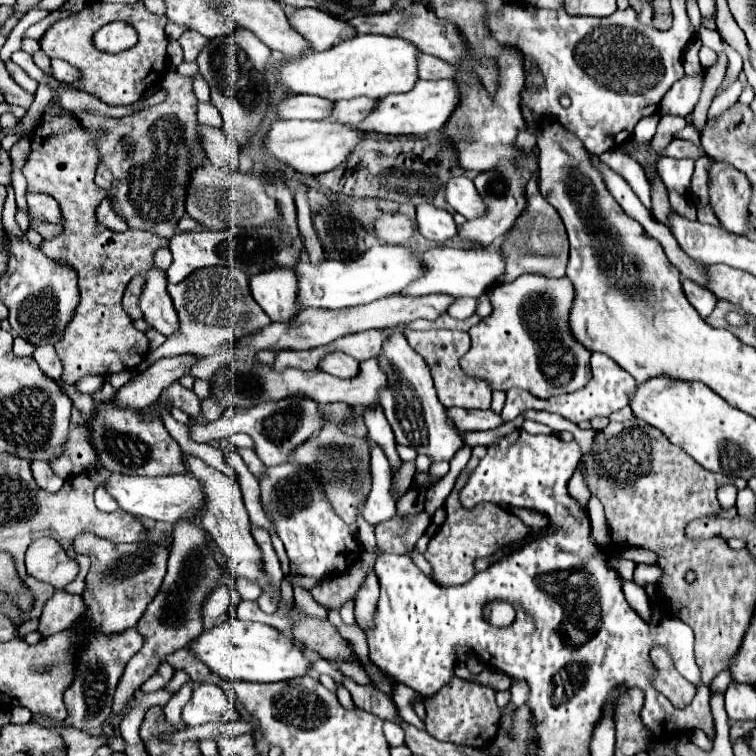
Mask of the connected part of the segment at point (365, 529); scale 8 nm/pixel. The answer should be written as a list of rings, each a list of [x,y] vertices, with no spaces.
[[[364,505],[360,506],[357,516],[358,541],[365,552],[377,552],[378,547],[375,537],[375,528],[364,520],[362,516],[363,506]]]

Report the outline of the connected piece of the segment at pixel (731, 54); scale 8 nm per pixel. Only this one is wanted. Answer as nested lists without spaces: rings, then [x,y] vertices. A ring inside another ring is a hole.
[[[726,46],[726,52],[728,52],[728,72],[726,72],[726,80],[724,80],[720,90],[726,90],[726,86],[730,86],[736,80],[736,76],[740,74],[740,70],[742,70],[740,54],[736,50],[732,50],[730,46]]]

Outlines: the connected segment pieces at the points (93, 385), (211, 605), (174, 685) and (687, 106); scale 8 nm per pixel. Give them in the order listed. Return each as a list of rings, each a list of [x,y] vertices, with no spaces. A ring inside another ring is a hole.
[[[86,376],[86,378],[82,378],[78,384],[76,384],[76,390],[78,392],[82,392],[82,394],[92,394],[92,392],[96,392],[98,390],[98,386],[102,386],[104,384],[104,378],[100,376]]]
[[[226,584],[218,586],[206,600],[204,620],[216,620],[222,612],[226,612],[226,608],[230,606],[230,594],[232,594],[232,590]]]
[[[176,670],[174,676],[172,676],[172,680],[164,686],[164,690],[170,692],[170,694],[174,694],[174,692],[176,692],[184,682],[188,682],[188,680],[190,680],[190,676],[188,676],[184,670]]]
[[[694,74],[694,76],[682,76],[678,82],[674,82],[674,86],[666,92],[666,96],[660,102],[660,114],[674,114],[674,116],[688,116],[700,94],[702,94],[702,86],[704,86],[704,74]]]

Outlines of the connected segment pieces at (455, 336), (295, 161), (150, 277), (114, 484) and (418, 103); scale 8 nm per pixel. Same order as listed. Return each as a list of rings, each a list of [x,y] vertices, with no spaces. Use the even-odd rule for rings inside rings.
[[[406,330],[404,336],[406,336],[408,344],[430,364],[430,372],[432,372],[432,378],[434,378],[438,398],[446,408],[452,408],[452,406],[480,408],[480,410],[490,408],[490,398],[492,398],[490,384],[486,380],[468,376],[458,364],[460,356],[464,356],[470,348],[468,332],[460,332],[460,330],[428,330],[428,332]]]
[[[276,120],[272,122],[268,134],[262,140],[266,154],[292,166],[302,174],[322,174],[340,166],[352,148],[360,142],[360,132],[354,126],[344,126],[328,120],[312,122],[312,120]]]
[[[152,266],[148,272],[142,272],[142,276],[144,288],[140,294],[140,308],[144,312],[144,320],[164,336],[170,336],[174,330],[178,330],[178,316],[166,292],[166,274]]]
[[[110,474],[104,482],[104,488],[108,494],[114,496],[118,506],[134,516],[152,518],[160,522],[176,522],[180,518],[190,516],[192,512],[202,510],[204,504],[204,492],[200,482],[190,474],[176,474],[176,476],[156,476],[156,478],[140,478],[140,476],[124,476],[124,474]]]
[[[418,80],[410,92],[404,94],[388,94],[384,96],[376,108],[372,108],[370,116],[360,122],[358,130],[362,136],[424,136],[428,132],[438,132],[444,128],[446,120],[458,106],[458,86],[454,80]]]

